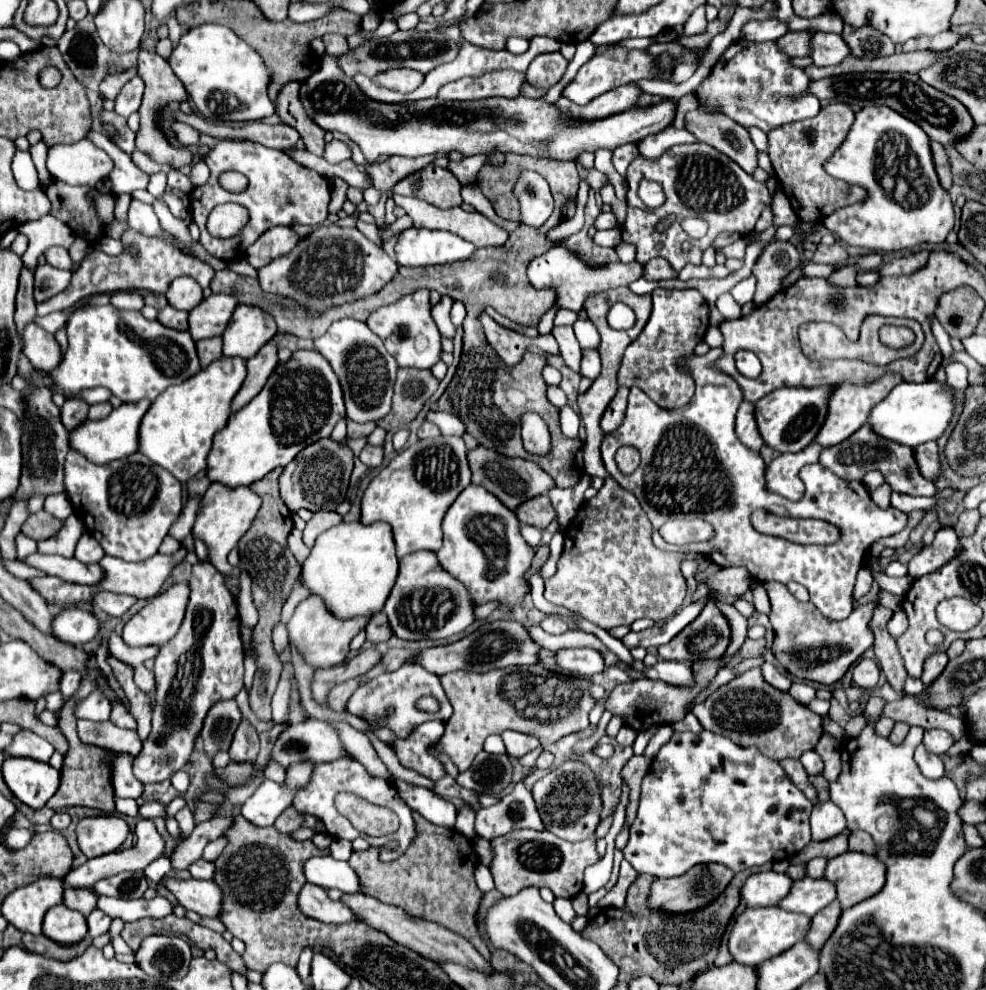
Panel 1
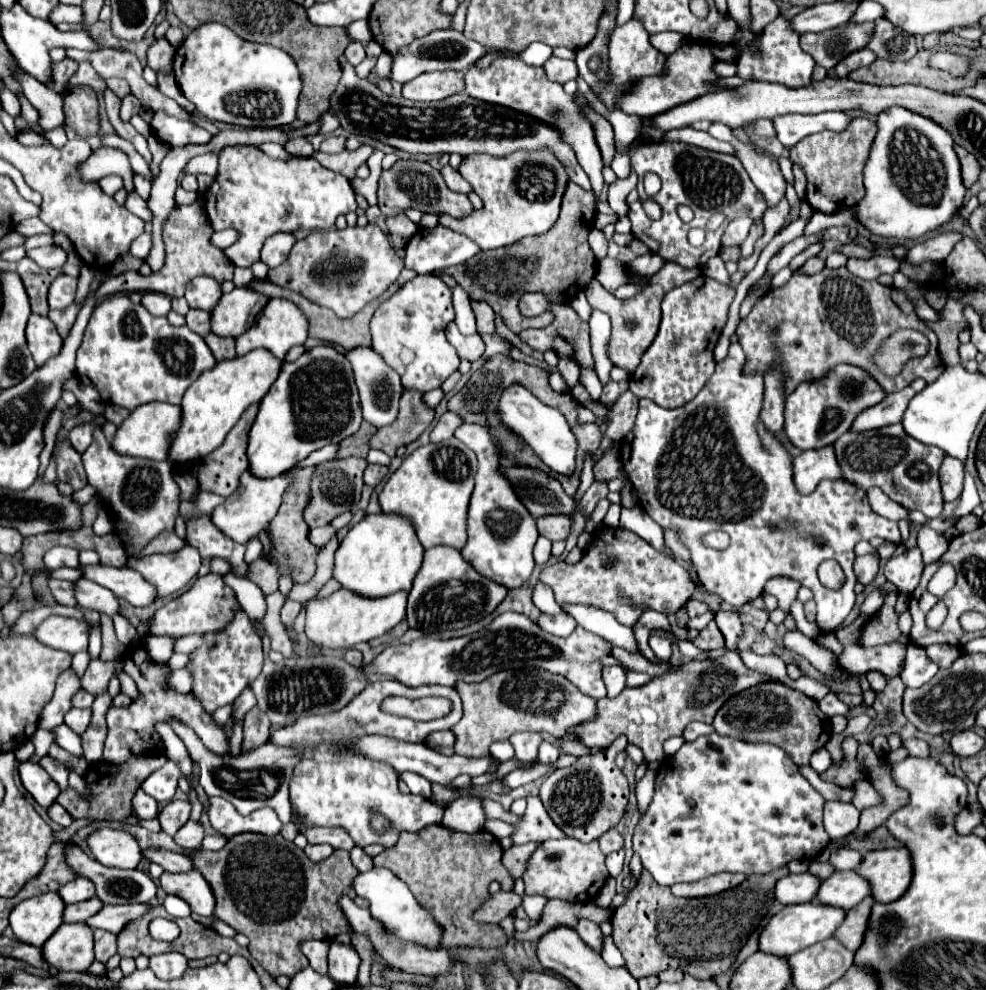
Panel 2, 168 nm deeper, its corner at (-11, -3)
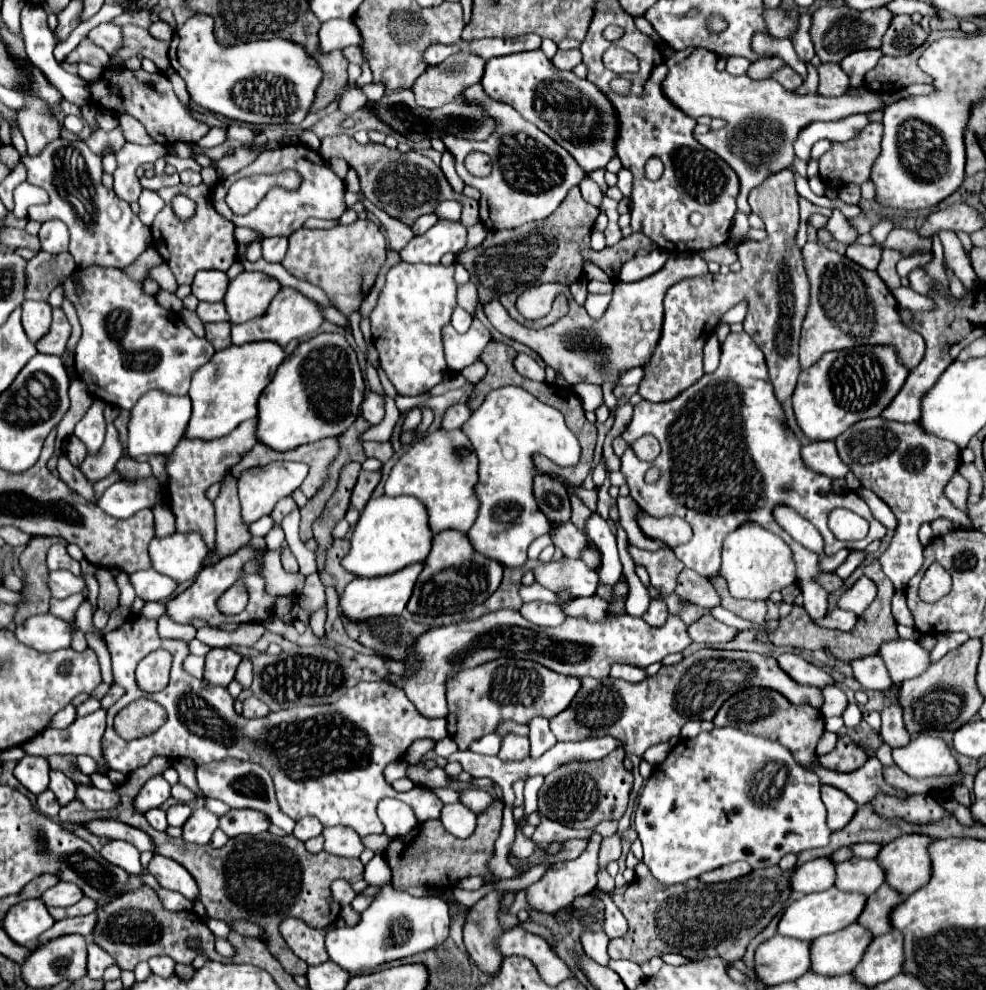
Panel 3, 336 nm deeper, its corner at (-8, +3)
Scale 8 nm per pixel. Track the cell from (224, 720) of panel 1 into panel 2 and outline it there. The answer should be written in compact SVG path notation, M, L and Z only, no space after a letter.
M250 688L244 690L244 694L240 694L240 698L236 698L236 702L232 704L232 718L234 720L244 720L246 712L250 712L256 706L256 698L252 694Z

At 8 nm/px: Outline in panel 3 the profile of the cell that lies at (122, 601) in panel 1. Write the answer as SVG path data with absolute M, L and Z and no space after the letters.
M55 570L49 574L49 592L53 598L65 598L65 596L71 596L71 594L77 594L85 588L85 580L79 576L73 576L71 572L65 572L65 570Z

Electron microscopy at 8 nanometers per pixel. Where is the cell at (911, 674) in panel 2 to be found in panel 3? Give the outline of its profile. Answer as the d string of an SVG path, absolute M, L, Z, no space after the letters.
M947 632L947 634L939 634L937 636L937 644L931 650L931 660L937 662L941 660L949 650L955 650L957 646L961 646L963 642L967 642L969 636L965 632Z

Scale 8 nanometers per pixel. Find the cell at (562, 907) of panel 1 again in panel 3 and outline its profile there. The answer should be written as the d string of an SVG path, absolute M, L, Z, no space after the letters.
M585 930L581 934L581 942L585 948L585 954L595 960L601 966L609 964L609 954L607 954L607 934L605 932L593 932L593 930Z

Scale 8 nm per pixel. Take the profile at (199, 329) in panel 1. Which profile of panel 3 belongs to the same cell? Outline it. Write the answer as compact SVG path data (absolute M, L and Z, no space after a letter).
M241 272L235 280L231 280L223 300L231 318L229 322L241 324L261 316L279 288L281 284L263 272Z

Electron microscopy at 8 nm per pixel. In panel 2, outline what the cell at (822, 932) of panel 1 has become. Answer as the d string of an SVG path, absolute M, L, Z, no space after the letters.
M864 898L864 902L856 904L852 910L846 912L844 922L840 924L840 930L836 930L834 938L840 940L844 946L848 946L848 950L858 950L864 938L864 930L866 930L866 920L870 914L874 900L872 898Z

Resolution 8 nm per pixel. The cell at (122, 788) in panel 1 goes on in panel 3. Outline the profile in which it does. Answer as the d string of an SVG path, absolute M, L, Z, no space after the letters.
M153 808L153 810L149 810L149 812L145 812L145 816L147 816L147 820L149 820L149 824L155 828L155 830L159 830L159 832L165 832L167 830L167 818L165 818L165 810L163 808Z

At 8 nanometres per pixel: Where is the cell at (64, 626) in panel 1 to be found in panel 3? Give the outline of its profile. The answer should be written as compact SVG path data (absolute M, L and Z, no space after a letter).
M53 614L29 616L21 626L15 628L17 640L31 646L37 652L55 652L69 648L71 628L65 620Z

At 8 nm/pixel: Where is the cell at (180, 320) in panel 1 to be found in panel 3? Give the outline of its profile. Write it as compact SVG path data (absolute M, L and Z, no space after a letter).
M199 302L197 308L199 318L207 324L207 322L219 322L219 320L229 320L229 314L225 312L225 304L223 302Z

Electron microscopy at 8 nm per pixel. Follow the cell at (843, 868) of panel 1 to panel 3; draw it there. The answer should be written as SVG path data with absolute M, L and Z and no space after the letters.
M909 834L909 836L901 836L881 848L877 860L881 860L881 866L887 872L887 882L889 882L889 886L893 886L893 890L897 890L903 896L909 896L929 882L931 858L929 858L927 848L931 842L933 842L933 838L929 838L925 834Z

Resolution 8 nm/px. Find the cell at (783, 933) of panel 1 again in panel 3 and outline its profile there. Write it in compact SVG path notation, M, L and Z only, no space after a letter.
M829 888L823 892L813 892L813 894L805 894L801 900L795 900L783 914L781 922L779 922L779 934L783 936L793 936L797 940L815 940L817 936L823 934L833 934L853 922L857 922L857 918L861 916L863 908L865 908L865 900L867 896L861 892L841 892L839 888Z

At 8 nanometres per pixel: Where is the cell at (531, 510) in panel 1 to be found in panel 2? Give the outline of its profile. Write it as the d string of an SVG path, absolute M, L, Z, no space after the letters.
M550 514L550 516L538 518L536 524L538 524L538 532L552 542L554 540L564 540L570 534L570 520L568 520L566 514L558 514L558 516Z

